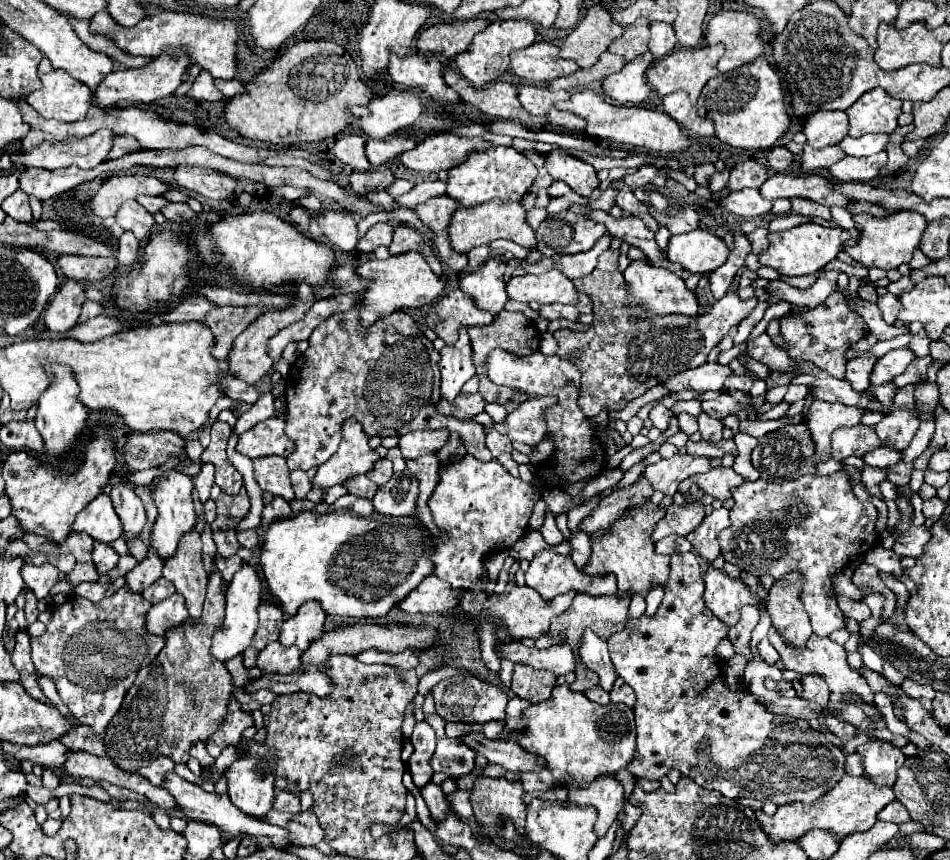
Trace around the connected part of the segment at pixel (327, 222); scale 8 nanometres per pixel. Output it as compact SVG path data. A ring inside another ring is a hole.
M328 209L318 215L318 223L322 233L336 249L352 251L356 247L360 235L358 235L358 221L352 215Z

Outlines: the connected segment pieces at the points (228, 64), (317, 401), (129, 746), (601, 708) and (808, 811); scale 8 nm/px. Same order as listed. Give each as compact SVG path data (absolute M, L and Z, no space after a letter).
M100 11L92 17L90 29L94 33L104 33L116 41L118 47L122 47L130 55L142 55L142 57L158 57L160 53L172 53L178 47L184 47L194 65L200 65L202 69L210 71L214 79L234 79L240 73L238 63L238 23L230 19L218 19L218 17L206 17L206 15L194 15L194 13L180 13L180 11L160 11L154 17L142 19L134 27L122 27L106 15L106 11Z
M358 309L336 313L328 321L324 321L310 335L310 347L300 355L288 375L286 381L286 435L294 441L294 453L288 457L288 469L308 471L312 467L322 465L332 457L332 449L340 445L340 427L342 421L354 417L366 431L368 437L400 437L404 433L416 429L440 429L446 427L456 431L460 439L466 443L466 451L480 461L492 461L490 449L486 447L486 429L476 421L458 421L454 417L440 415L434 403L434 389L440 389L440 353L434 349L432 341L424 337L418 329L416 321L404 313L394 311L392 315L380 317L370 327L364 327Z
M214 569L208 579L202 619L198 619L198 623L186 619L182 627L172 627L166 633L166 647L148 667L138 671L120 711L106 727L106 751L118 767L136 773L158 755L170 757L176 765L188 763L190 747L196 741L208 739L218 729L218 723L222 723L234 685L226 665L210 659L210 639L214 631L222 627L224 607L226 585L220 571Z
M570 683L556 685L550 699L524 709L524 719L528 725L518 743L526 751L544 757L558 783L566 783L566 777L572 775L576 785L584 787L598 775L616 773L628 767L630 759L634 759L634 707L626 707L624 703L592 703L584 693L570 691Z
M846 773L836 783L834 789L830 789L826 795L822 795L812 805L808 805L808 803L788 803L788 805L780 805L774 815L766 815L760 809L760 811L756 811L756 817L762 823L764 831L774 841L778 841L778 839L796 841L798 837L808 833L810 829L830 829L830 831L836 831L838 835L850 835L850 831L870 829L876 823L876 813L882 811L882 807L886 807L894 799L896 797L894 797L892 787L874 787L874 783L870 783L870 779L866 779L866 775L852 777L852 775Z

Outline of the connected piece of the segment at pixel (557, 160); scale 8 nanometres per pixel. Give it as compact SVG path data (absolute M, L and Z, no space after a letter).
M552 151L544 155L546 161L546 169L548 173L556 179L556 181L564 181L572 187L572 191L588 197L596 187L598 187L598 179L596 179L596 171L592 165L584 163L582 159L568 155L566 151Z

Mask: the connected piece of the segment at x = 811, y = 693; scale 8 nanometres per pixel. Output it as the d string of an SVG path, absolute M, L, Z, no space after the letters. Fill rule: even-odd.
M806 675L806 677L802 677L802 687L804 687L802 695L806 699L812 699L812 701L816 701L820 705L826 705L828 691L826 691L824 679L820 675Z

